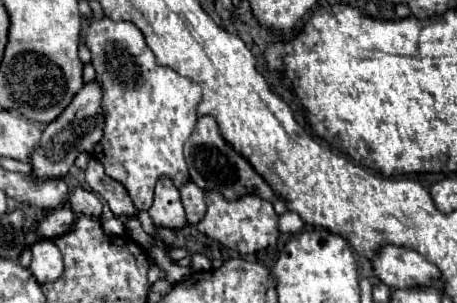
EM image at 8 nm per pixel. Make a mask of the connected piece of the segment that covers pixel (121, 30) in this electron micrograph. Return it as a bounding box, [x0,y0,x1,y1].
[83,17,201,209]

